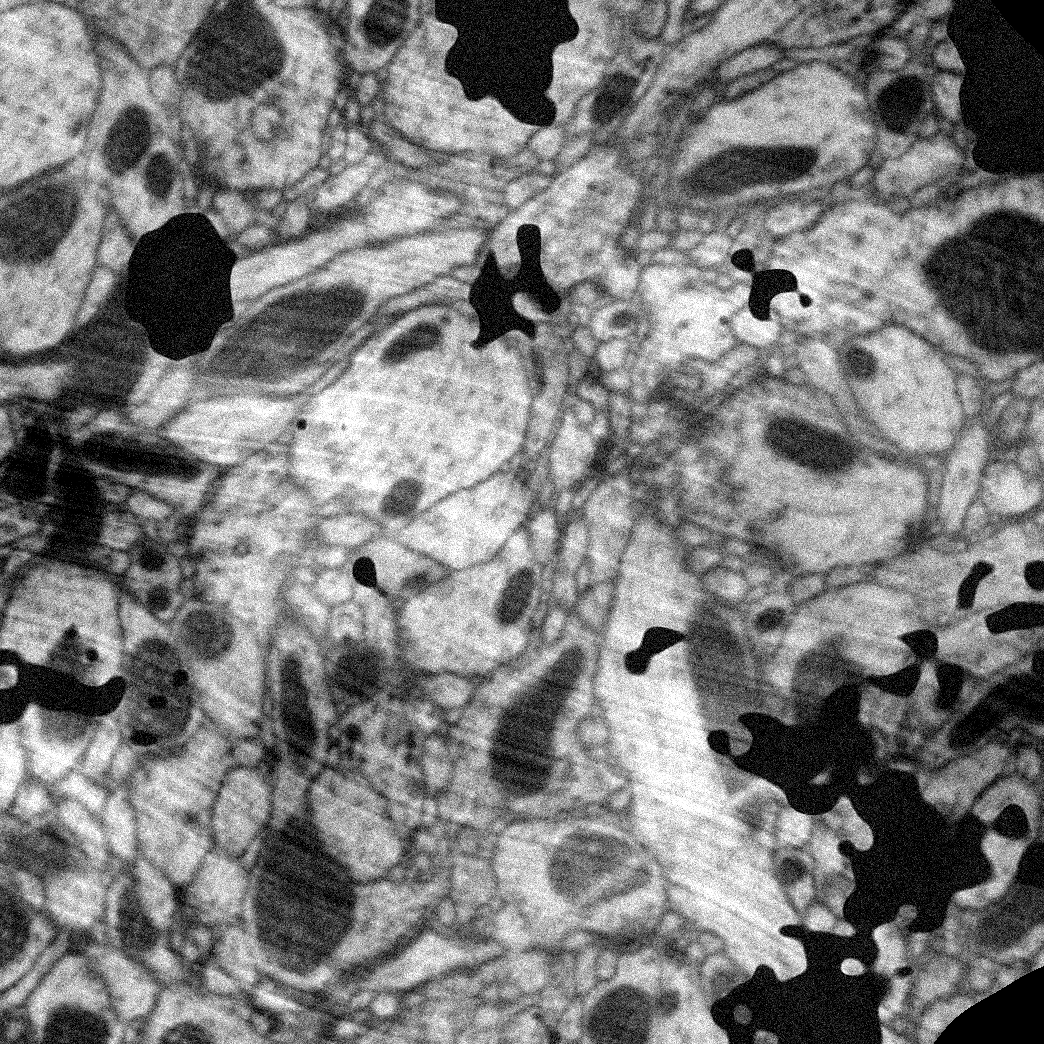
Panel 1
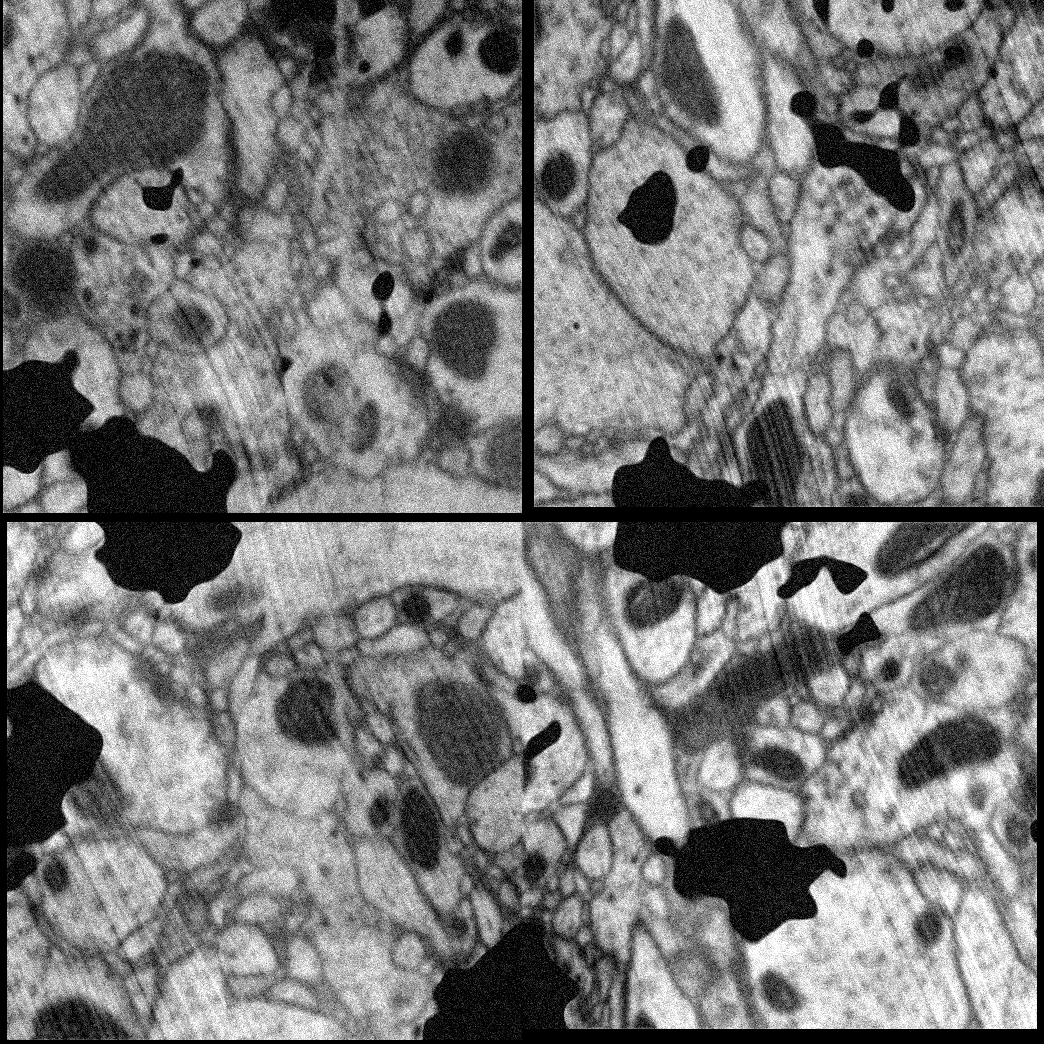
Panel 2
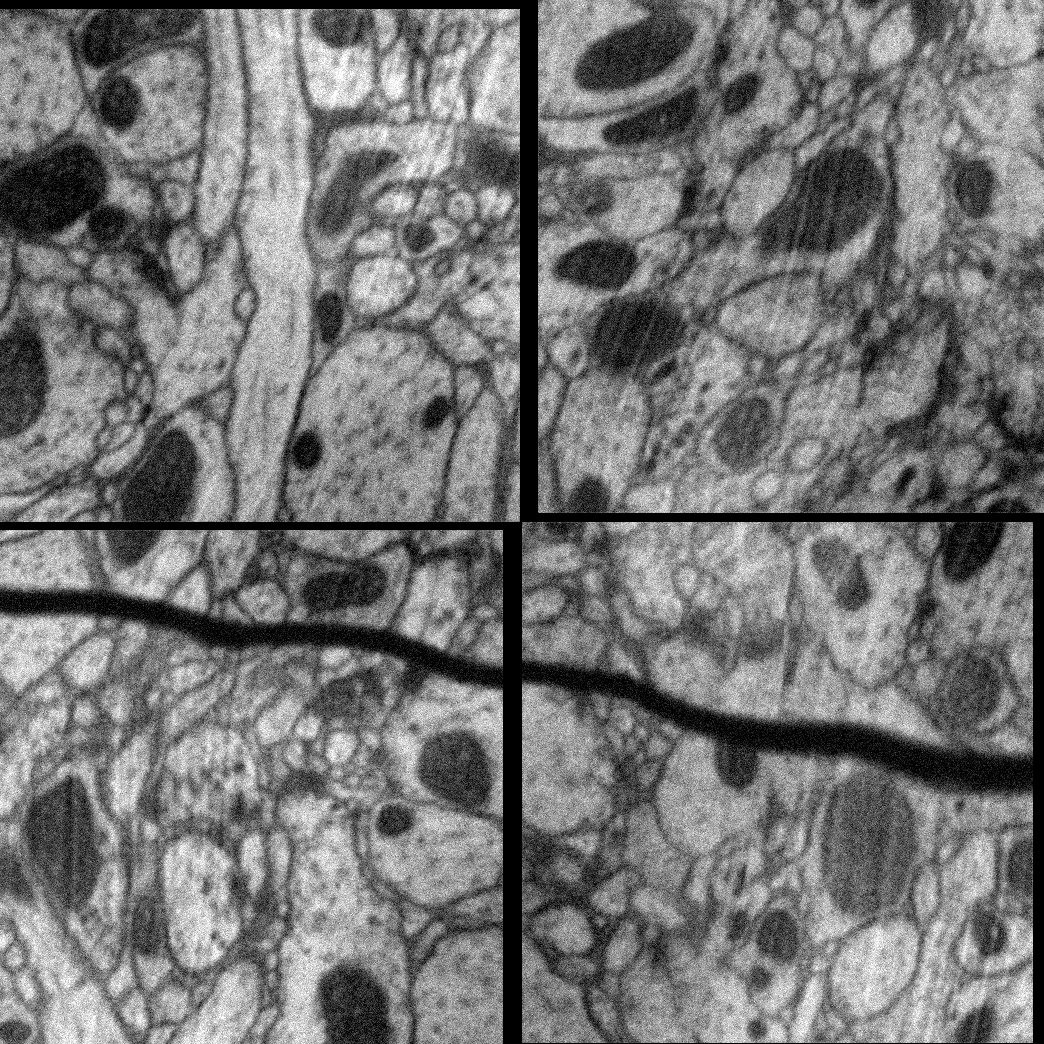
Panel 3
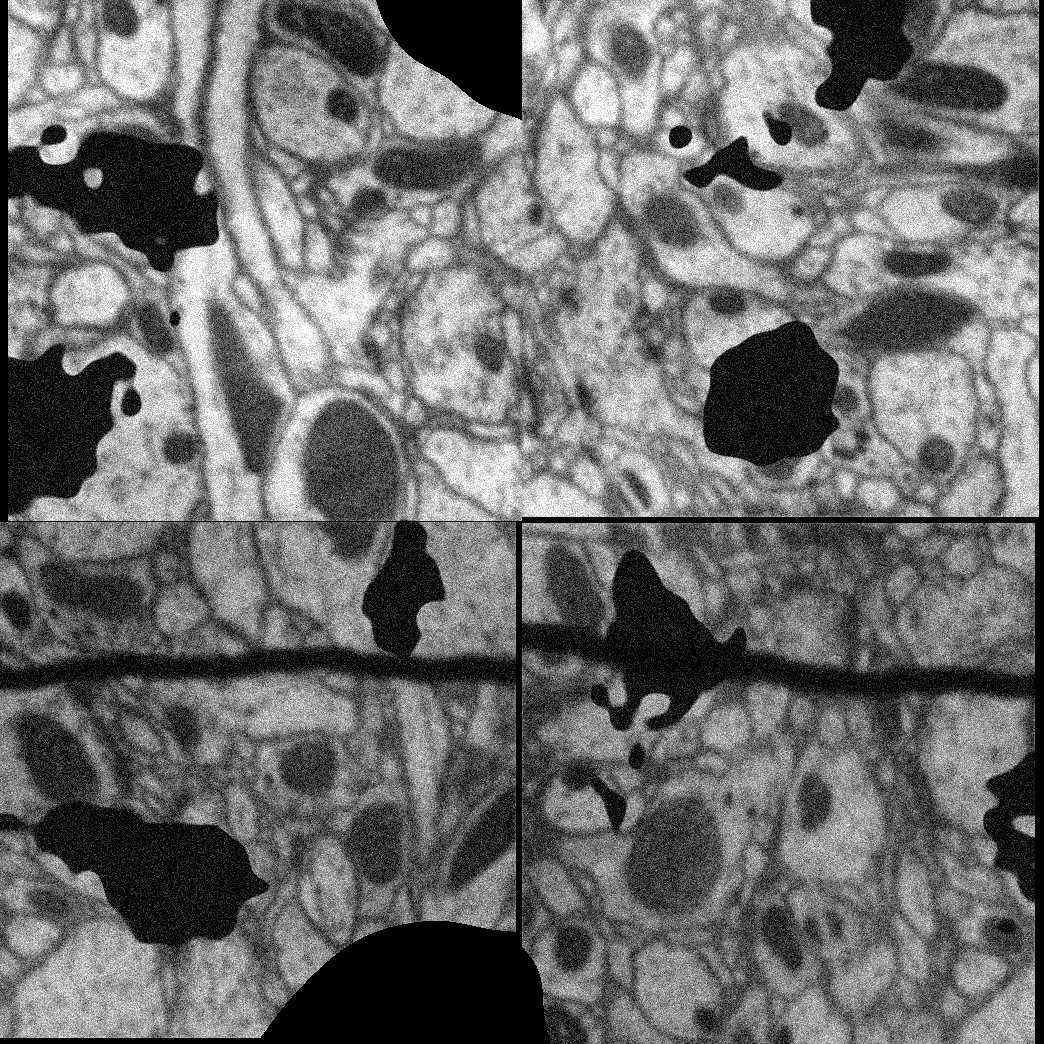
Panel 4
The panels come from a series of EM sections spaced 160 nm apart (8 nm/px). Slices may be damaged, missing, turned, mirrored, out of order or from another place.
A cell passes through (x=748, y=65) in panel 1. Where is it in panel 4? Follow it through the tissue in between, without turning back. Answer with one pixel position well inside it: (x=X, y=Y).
(x=211, y=697)

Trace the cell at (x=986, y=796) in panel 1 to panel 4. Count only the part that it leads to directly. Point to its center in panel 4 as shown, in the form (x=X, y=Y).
(x=676, y=991)

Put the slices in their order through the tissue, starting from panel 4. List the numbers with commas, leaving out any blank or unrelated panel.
4, 3, 2, 1

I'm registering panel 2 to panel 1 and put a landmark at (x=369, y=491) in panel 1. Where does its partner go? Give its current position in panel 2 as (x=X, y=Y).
(x=903, y=889)

